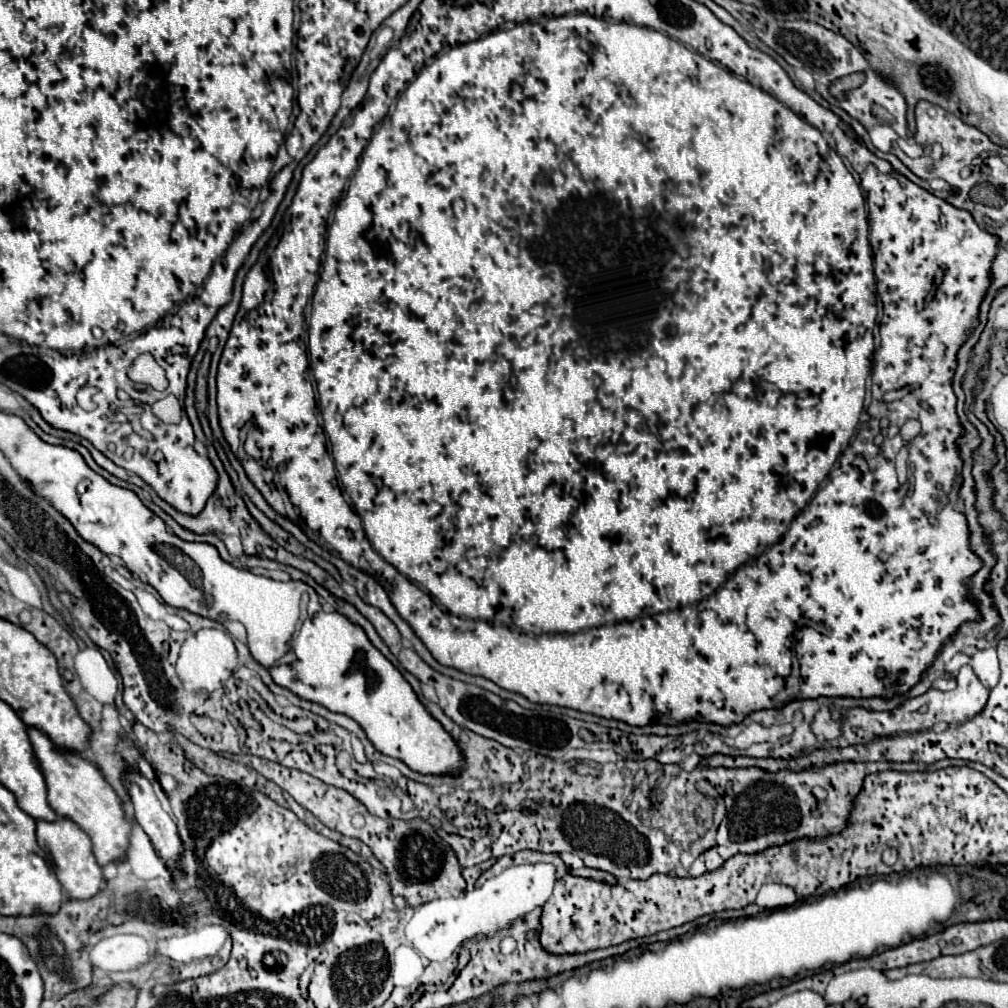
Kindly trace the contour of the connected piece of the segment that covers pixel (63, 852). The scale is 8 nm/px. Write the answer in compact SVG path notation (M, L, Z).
M57 817L55 821L37 819L37 843L53 859L53 871L63 887L65 897L71 899L91 899L103 887L103 873L93 855L91 839L79 825L75 825L69 817Z

